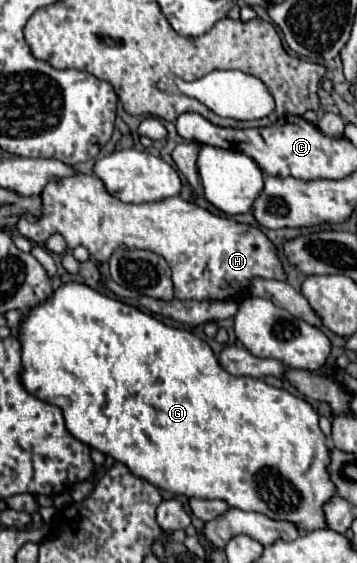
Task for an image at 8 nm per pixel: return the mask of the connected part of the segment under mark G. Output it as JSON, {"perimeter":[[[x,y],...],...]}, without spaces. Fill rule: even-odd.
{"perimeter":[[[68,282],[68,284],[60,286],[50,300],[46,300],[44,304],[30,310],[30,314],[22,322],[20,342],[22,342],[22,376],[20,376],[20,380],[22,380],[24,388],[30,394],[38,396],[40,400],[58,406],[64,412],[68,432],[76,440],[126,464],[134,476],[140,476],[144,480],[148,480],[150,484],[154,484],[156,488],[168,490],[178,496],[188,496],[188,498],[194,496],[194,498],[204,498],[204,500],[216,498],[216,500],[224,500],[228,506],[238,506],[240,510],[254,510],[254,512],[266,514],[272,520],[292,522],[300,532],[304,532],[304,530],[312,532],[312,530],[326,526],[324,504],[328,504],[332,500],[332,496],[336,494],[336,486],[328,474],[330,448],[326,444],[324,432],[318,426],[318,412],[312,408],[310,402],[290,394],[288,390],[268,386],[260,378],[252,378],[252,376],[240,378],[240,376],[228,374],[226,370],[222,370],[222,366],[220,366],[216,354],[210,350],[210,346],[204,340],[200,340],[198,336],[194,336],[192,332],[180,330],[180,328],[170,328],[170,326],[162,324],[160,320],[156,320],[154,316],[144,314],[144,312],[140,312],[124,302],[118,302],[114,298],[108,298],[108,296],[104,296],[84,284],[78,284],[78,282]]]}

